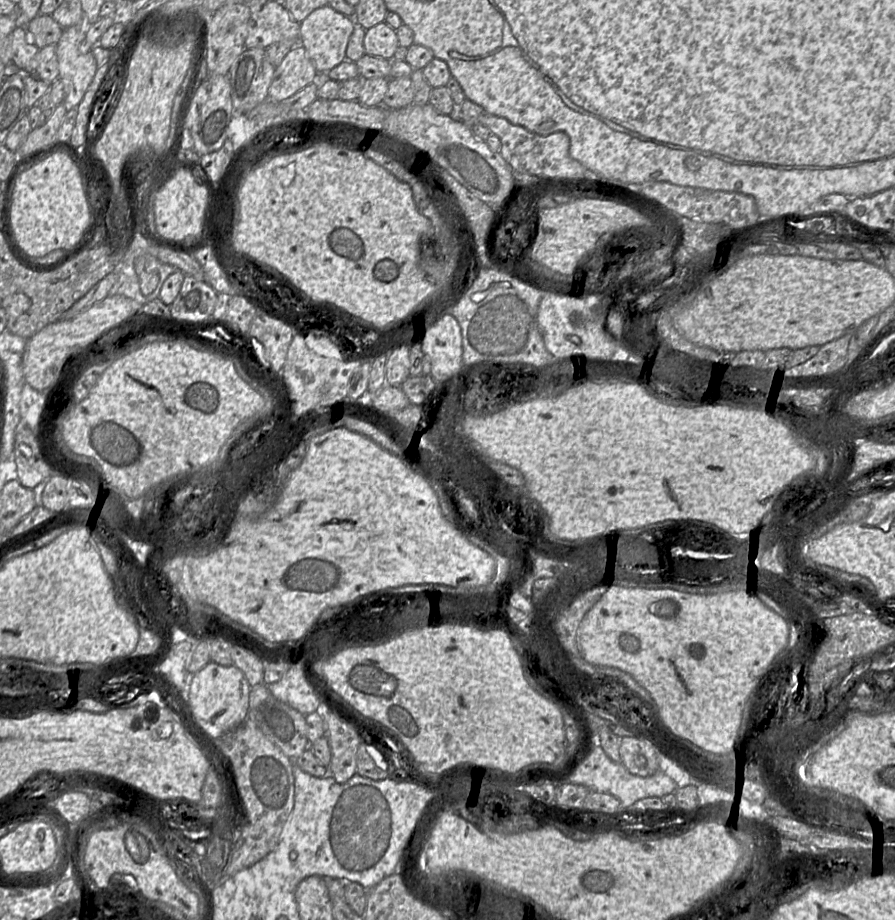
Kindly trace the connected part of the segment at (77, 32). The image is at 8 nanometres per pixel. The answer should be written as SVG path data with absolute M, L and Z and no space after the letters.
M85 27L64 29L56 43L59 79L65 86L63 105L77 109L98 68L91 50L85 47Z

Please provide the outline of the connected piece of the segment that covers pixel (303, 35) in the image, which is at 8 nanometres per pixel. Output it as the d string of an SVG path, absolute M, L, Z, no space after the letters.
M329 5L314 10L300 23L299 41L319 74L346 60L349 39L356 27L353 18Z

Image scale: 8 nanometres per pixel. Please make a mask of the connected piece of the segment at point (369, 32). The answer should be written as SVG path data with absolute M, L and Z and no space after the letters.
M385 22L365 30L364 49L368 55L392 60L399 45L396 30Z

